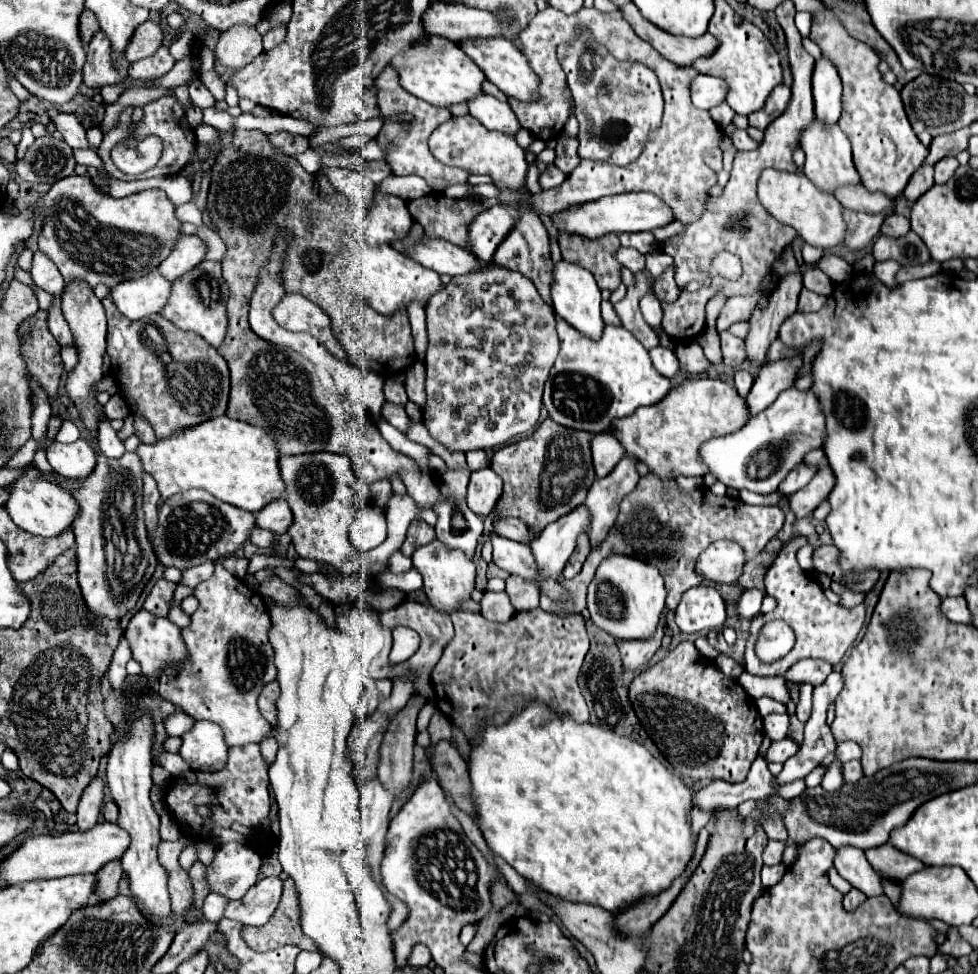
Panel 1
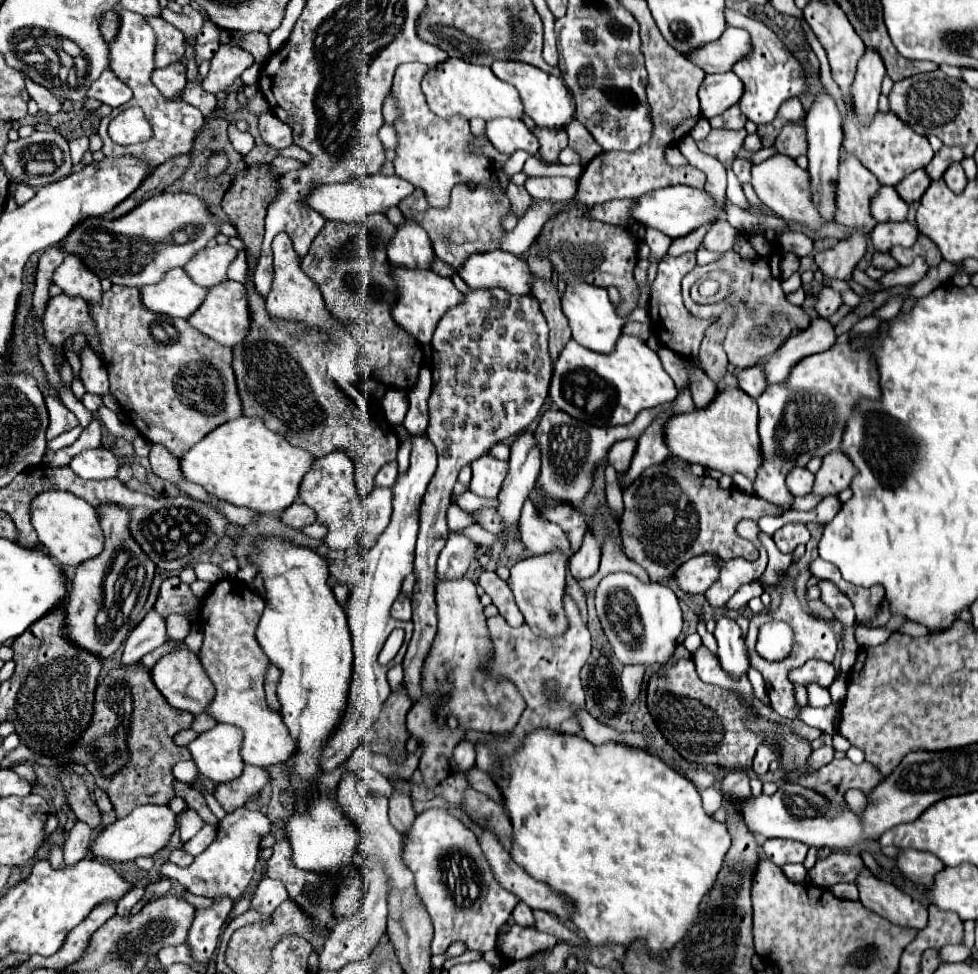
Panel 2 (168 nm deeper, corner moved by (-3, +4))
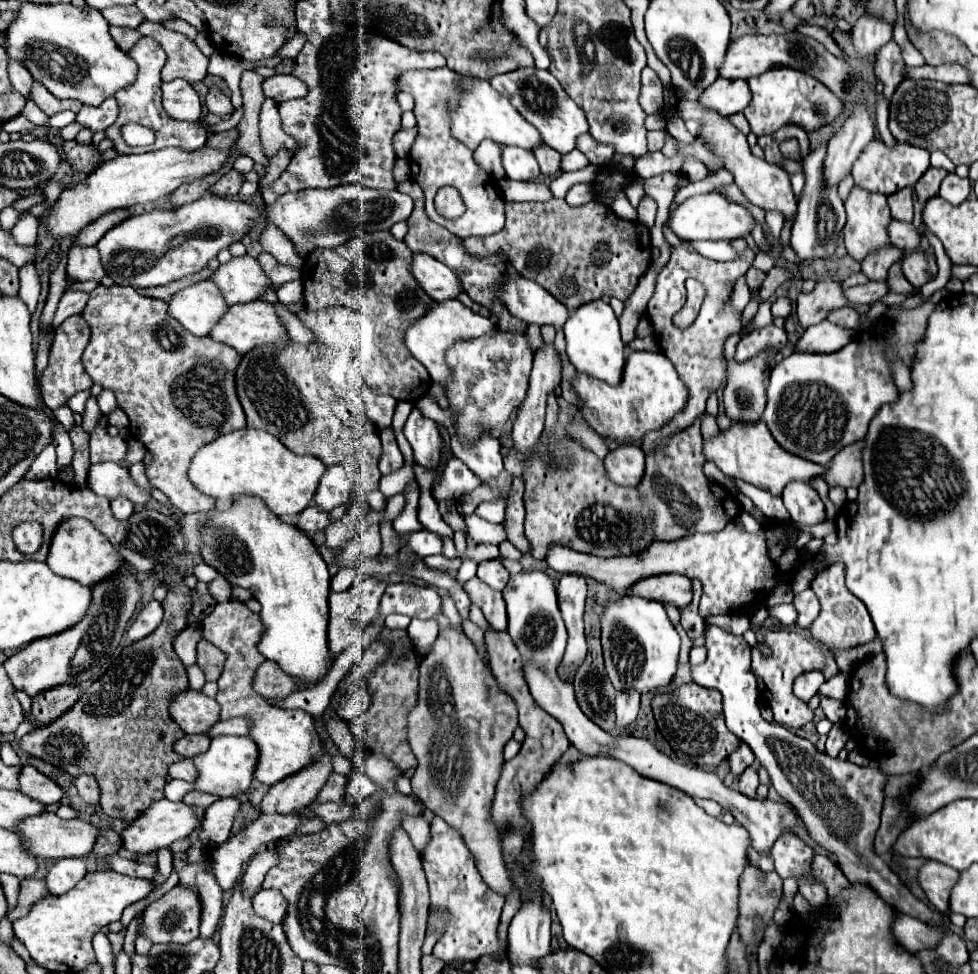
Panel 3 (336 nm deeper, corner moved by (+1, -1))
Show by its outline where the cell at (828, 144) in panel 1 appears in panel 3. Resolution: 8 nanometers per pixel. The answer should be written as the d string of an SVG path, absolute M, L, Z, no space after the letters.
M855 184L845 200L845 210L847 210L847 222L841 232L843 232L843 240L849 256L853 256L855 260L863 260L871 250L889 244L887 224L891 220L891 212L889 212L887 196L877 192L865 192L861 186Z

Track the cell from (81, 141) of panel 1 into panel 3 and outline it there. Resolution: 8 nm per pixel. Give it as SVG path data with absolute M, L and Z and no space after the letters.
M9 60L9 78L11 78L13 88L15 88L21 96L25 96L25 98L29 100L31 86L33 86L33 76L29 74L29 70L27 70L21 62Z

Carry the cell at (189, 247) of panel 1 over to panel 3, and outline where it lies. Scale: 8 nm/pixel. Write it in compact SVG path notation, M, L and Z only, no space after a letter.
M247 254L221 264L213 270L211 280L217 284L227 304L257 300L265 288L271 288L259 262Z

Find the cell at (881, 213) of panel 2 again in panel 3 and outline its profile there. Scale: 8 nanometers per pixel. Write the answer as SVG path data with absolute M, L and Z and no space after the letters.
M891 218L887 234L889 234L889 240L895 246L899 246L901 250L905 250L905 252L915 250L919 246L919 240L921 240L919 234L917 234L917 230L913 228L913 224L901 222L901 220L895 220L895 218Z

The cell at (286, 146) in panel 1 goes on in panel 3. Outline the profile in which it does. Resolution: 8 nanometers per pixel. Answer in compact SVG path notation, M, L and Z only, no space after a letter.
M231 168L219 182L215 182L215 184L209 188L209 192L213 192L213 194L221 194L221 196L237 194L239 188L243 186L243 178L245 178L245 176L243 176L239 170Z

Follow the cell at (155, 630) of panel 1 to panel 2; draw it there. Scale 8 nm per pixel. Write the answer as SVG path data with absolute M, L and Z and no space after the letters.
M181 641L181 647L175 649L171 655L163 657L153 669L151 669L153 681L157 685L157 689L163 693L163 697L167 699L167 703L175 709L181 711L189 711L191 715L201 715L207 711L209 703L215 697L215 687L209 681L203 665L199 663L199 659L185 647L185 643Z

